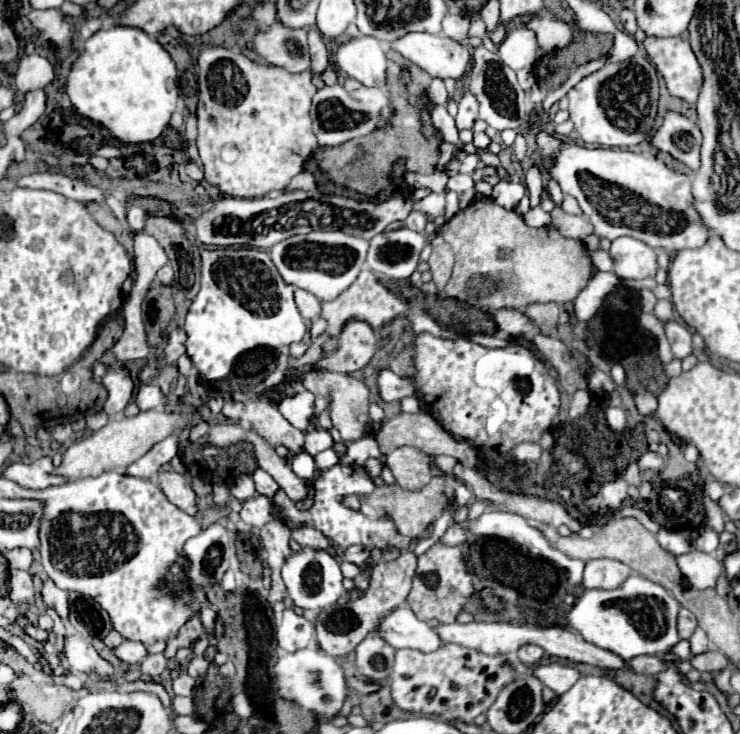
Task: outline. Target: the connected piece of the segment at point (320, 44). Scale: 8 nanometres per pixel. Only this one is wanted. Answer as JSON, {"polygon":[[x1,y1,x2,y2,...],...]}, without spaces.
{"polygon":[[309,29,307,35,309,35,309,51,311,51,311,59,313,59,311,73,319,75,321,71,325,71,325,67,329,63,329,53,327,53,325,41,317,29]]}

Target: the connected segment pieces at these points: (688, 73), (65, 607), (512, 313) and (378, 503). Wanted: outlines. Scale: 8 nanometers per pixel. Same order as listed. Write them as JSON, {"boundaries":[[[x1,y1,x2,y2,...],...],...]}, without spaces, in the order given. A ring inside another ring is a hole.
{"boundaries":[[[647,37,643,47,663,75,667,91,685,103,695,103,701,87,701,67,689,43,681,37]],[[43,579,43,599,45,605,49,609,53,609,63,621,67,621,69,617,69,603,67,603,67,593,59,587,55,587,55,583,51,583,49,579]],[[499,309,495,313,495,325,497,325,497,331,507,337,521,337,535,327,523,315,523,311,515,311,515,309]],[[437,475,437,477,431,479,431,483,427,483,419,491,405,491,399,485,387,485,387,483,383,483,371,495,367,495,367,499,343,499,343,501,349,507,359,507,361,509,361,505,367,503,373,509,383,509,387,515,391,515,391,519,395,519,395,525,397,525,397,529,399,529,401,535,417,537,417,535,423,533,423,529,427,525,431,525,435,519,439,519,439,515,447,507,451,507,453,499,455,499,455,495,453,495,455,485,457,485,457,479,453,475]]]}

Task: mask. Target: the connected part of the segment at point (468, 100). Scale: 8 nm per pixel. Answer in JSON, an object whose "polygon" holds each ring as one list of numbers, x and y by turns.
{"polygon":[[465,93,463,99,459,101,459,111,457,111,457,117,455,117,455,125,457,129,473,129,473,123,477,119,477,113,479,113,479,101,473,93]]}

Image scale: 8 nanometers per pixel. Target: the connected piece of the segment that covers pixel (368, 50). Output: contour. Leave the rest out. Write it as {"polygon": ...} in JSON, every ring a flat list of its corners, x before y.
{"polygon":[[355,37,339,45,335,63,349,77,357,79,365,87,387,85,387,57,383,45,375,37]]}

